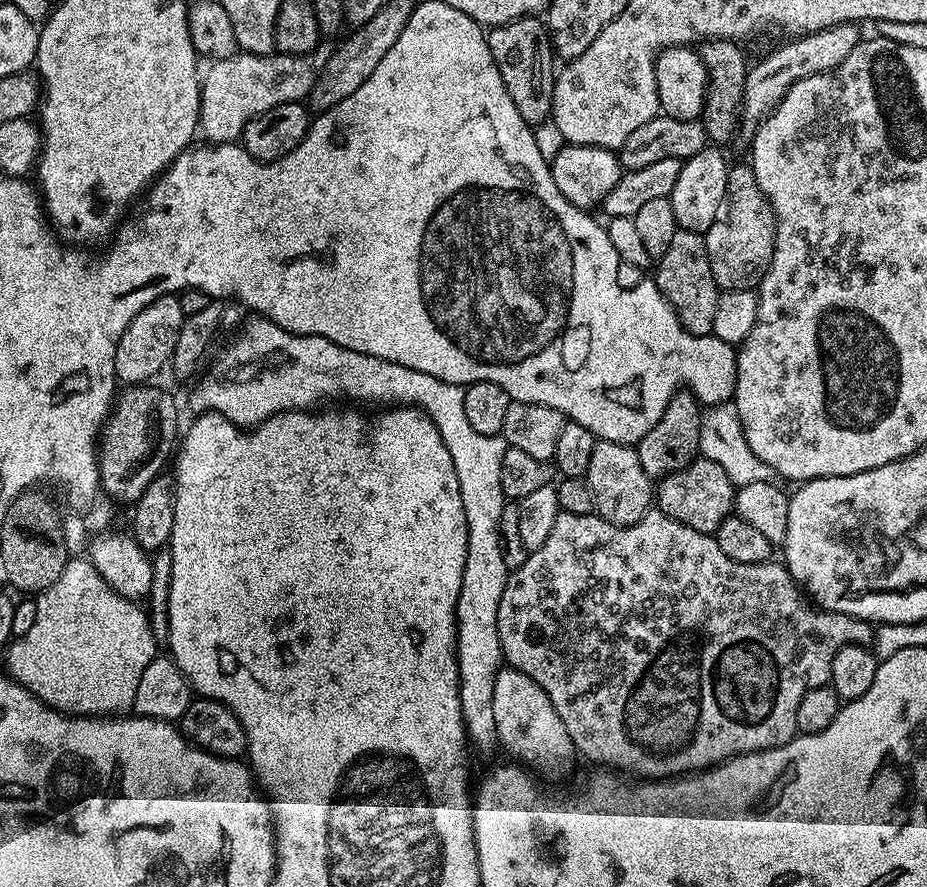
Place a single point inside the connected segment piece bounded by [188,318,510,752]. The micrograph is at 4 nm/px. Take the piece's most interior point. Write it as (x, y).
(267, 370)

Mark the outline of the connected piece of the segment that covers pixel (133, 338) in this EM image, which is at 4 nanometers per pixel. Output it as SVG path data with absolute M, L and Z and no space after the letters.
M179 295L163 296L146 310L142 310L126 326L122 338L118 342L118 350L114 350L114 370L116 379L121 385L146 384L155 381L160 371L169 367L174 354L174 342L178 342L178 330L182 330L182 306Z

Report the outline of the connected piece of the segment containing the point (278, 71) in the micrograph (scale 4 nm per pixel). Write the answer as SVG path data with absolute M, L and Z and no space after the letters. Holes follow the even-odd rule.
M240 52L228 60L215 61L209 67L212 69L206 74L203 73L198 132L207 143L230 144L239 141L244 135L246 122L293 99L292 92L288 89L288 80L284 77L288 72L289 61L284 58L276 59ZM272 72L276 76L272 76Z

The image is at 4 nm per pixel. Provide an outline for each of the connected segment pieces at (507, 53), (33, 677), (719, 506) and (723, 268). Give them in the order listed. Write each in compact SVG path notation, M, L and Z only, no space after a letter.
M539 15L523 16L491 29L487 33L490 54L494 54L494 66L502 74L506 94L518 109L518 114L530 125L541 124L552 115L552 85L554 83L554 49L548 25Z
M87 558L69 559L58 580L37 595L35 600L37 613L34 626L24 636L13 639L7 645L8 675L30 690L30 694L38 697L43 704L70 716L115 716L127 713L132 708L138 682L146 666L158 656L149 613L137 601L118 594Z
M703 458L693 460L674 474L659 477L654 488L654 504L659 511L690 526L690 530L709 534L715 534L724 519L733 515L735 503L736 488L726 478L722 466Z
M733 163L728 169L726 178L726 194L724 195L724 207L708 232L703 233L706 254L710 258L710 274L714 274L714 282L717 288L727 290L729 288L755 289L764 277L764 271L770 266L774 254L774 242L776 241L776 215L770 206L770 202L762 194L758 186L758 178L754 178L754 170L751 163Z

